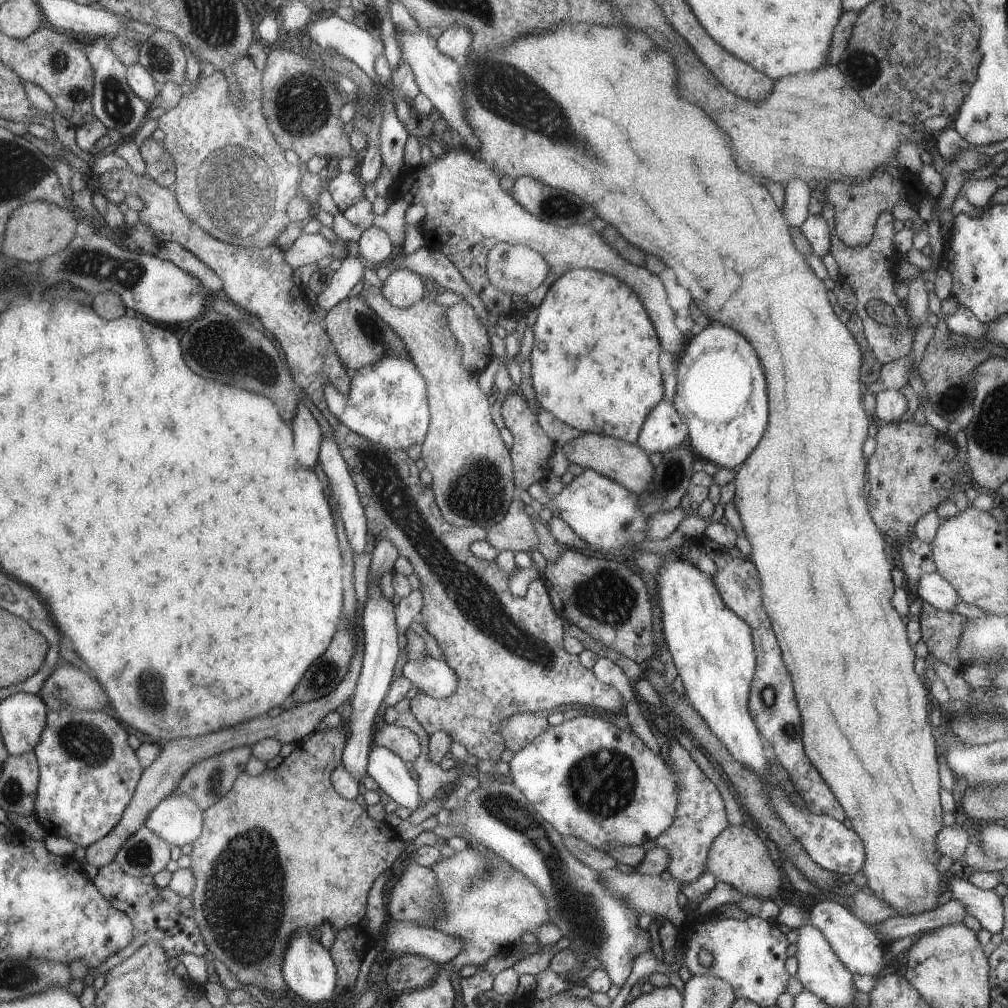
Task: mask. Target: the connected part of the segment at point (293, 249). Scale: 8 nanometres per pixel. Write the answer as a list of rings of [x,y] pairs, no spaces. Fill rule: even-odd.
[[[303,233],[285,252],[285,261],[293,266],[294,269],[305,264],[312,264],[318,262],[324,256],[332,254],[334,259],[339,258],[343,260],[346,258],[346,242],[342,239],[336,242],[328,242],[320,233],[306,234]]]

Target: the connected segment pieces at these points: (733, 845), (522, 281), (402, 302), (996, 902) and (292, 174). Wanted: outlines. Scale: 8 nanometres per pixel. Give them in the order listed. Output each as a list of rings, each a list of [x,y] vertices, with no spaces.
[[[746,824],[730,825],[725,828],[712,843],[708,853],[707,870],[716,876],[717,880],[732,884],[738,892],[747,895],[772,896],[780,892],[782,874],[776,870],[774,861],[770,858],[771,850],[766,856],[766,846],[760,836]]]
[[[499,242],[486,255],[486,275],[498,290],[526,296],[546,280],[548,264],[530,246]]]
[[[394,269],[383,282],[380,292],[390,304],[407,309],[424,297],[426,282],[422,275],[410,269]]]
[[[953,875],[947,888],[952,891],[951,898],[962,903],[967,914],[975,916],[990,934],[1001,932],[1005,923],[1005,908],[1002,897],[996,896],[994,890],[985,891],[967,881],[967,878]]]
[[[249,56],[239,58],[233,66],[237,81],[241,88],[241,94],[243,96],[243,105],[238,107],[230,101],[230,92],[228,91],[228,81],[226,81],[226,75],[222,71],[214,71],[210,76],[200,78],[191,89],[190,94],[183,96],[180,102],[175,107],[172,107],[165,114],[162,114],[158,120],[158,129],[165,132],[163,140],[164,150],[166,155],[172,161],[175,162],[175,175],[176,180],[174,182],[174,190],[176,190],[177,201],[181,205],[181,209],[185,211],[187,215],[197,224],[203,227],[211,235],[216,236],[225,243],[232,243],[241,247],[267,247],[268,244],[274,242],[274,238],[284,231],[284,228],[288,226],[288,215],[286,214],[286,204],[288,200],[294,198],[294,194],[298,192],[298,184],[300,184],[300,178],[302,178],[302,172],[298,165],[290,164],[286,158],[284,158],[284,150],[282,145],[276,139],[269,124],[266,124],[266,118],[262,114],[262,83],[263,71],[254,66],[254,62]]]

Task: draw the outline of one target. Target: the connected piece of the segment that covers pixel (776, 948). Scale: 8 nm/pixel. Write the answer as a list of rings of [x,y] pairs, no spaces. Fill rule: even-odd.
[[[750,916],[747,920],[726,918],[723,920],[692,919],[677,921],[676,928],[679,931],[678,943],[684,945],[686,959],[684,965],[687,966],[691,974],[716,975],[727,980],[737,998],[747,998],[756,1002],[761,1007],[774,1006],[778,996],[784,994],[788,986],[788,972],[784,968],[788,960],[788,940],[780,932],[779,926],[772,926],[770,920],[763,920],[758,916]],[[707,950],[712,954],[713,962],[710,966],[703,966],[698,961],[698,953]]]

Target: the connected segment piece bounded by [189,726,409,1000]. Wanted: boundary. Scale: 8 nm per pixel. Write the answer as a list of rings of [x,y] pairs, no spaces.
[[[321,726],[321,727],[319,727],[319,728],[317,728],[317,729],[316,729],[316,730],[314,730],[314,732],[312,732],[312,733],[311,733],[311,734],[310,734],[310,736],[307,736],[307,737],[306,737],[306,738],[305,738],[305,739],[304,739],[304,740],[302,740],[302,741],[300,741],[300,742],[299,742],[299,743],[298,743],[298,744],[297,744],[297,747],[296,747],[296,748],[295,748],[295,749],[294,749],[294,750],[293,750],[293,751],[292,751],[292,752],[291,752],[291,753],[290,753],[290,754],[289,754],[289,755],[288,755],[288,756],[287,756],[287,757],[285,757],[285,758],[284,758],[284,760],[282,760],[282,762],[280,762],[280,764],[278,764],[278,765],[277,765],[277,766],[276,766],[276,767],[274,767],[274,768],[267,768],[267,767],[266,767],[266,768],[265,768],[265,770],[264,770],[264,771],[263,771],[263,772],[262,772],[262,773],[260,773],[260,774],[258,774],[258,775],[257,775],[257,776],[253,776],[253,777],[251,777],[251,776],[250,776],[250,775],[248,775],[248,773],[246,773],[246,772],[244,772],[244,773],[242,773],[242,774],[240,774],[240,776],[238,776],[238,778],[237,778],[237,780],[236,780],[236,781],[234,781],[234,784],[233,784],[233,788],[232,788],[232,789],[230,789],[230,790],[229,790],[229,792],[228,792],[228,793],[226,793],[226,794],[225,794],[225,796],[224,796],[224,797],[222,797],[222,798],[221,798],[221,800],[220,800],[220,801],[218,801],[218,802],[217,802],[217,804],[216,804],[216,805],[212,805],[212,806],[211,806],[211,807],[210,807],[210,808],[209,808],[209,809],[208,809],[208,810],[205,810],[205,811],[204,811],[204,812],[203,812],[203,829],[202,829],[202,832],[201,832],[201,833],[200,833],[200,836],[199,836],[199,837],[198,837],[198,838],[197,838],[197,839],[196,839],[196,840],[195,840],[195,841],[194,841],[194,842],[193,842],[193,843],[192,843],[192,845],[193,845],[193,850],[192,850],[192,851],[191,851],[191,853],[190,853],[190,856],[191,856],[191,864],[190,864],[190,866],[189,866],[189,867],[190,867],[190,868],[191,868],[191,869],[192,869],[192,870],[193,870],[193,873],[194,873],[194,876],[195,876],[195,887],[194,887],[194,888],[193,888],[193,893],[192,893],[192,894],[191,894],[191,896],[190,896],[190,897],[191,897],[191,898],[192,898],[192,906],[193,906],[193,909],[194,909],[194,910],[195,910],[195,911],[196,911],[196,919],[197,919],[197,922],[198,922],[198,923],[199,923],[199,924],[200,924],[200,927],[201,927],[201,933],[202,933],[202,934],[203,934],[203,935],[204,935],[204,939],[205,939],[205,943],[206,943],[206,946],[207,946],[207,947],[208,947],[208,949],[209,949],[209,950],[210,950],[210,953],[209,953],[209,957],[210,957],[210,958],[216,958],[216,959],[219,959],[219,960],[220,960],[220,961],[222,961],[222,962],[224,962],[224,964],[225,964],[225,965],[226,965],[226,968],[228,968],[228,970],[230,970],[230,972],[232,972],[232,974],[235,974],[235,975],[236,975],[236,976],[237,976],[237,978],[238,978],[238,980],[239,980],[239,981],[240,981],[240,982],[242,982],[242,984],[246,984],[246,985],[248,985],[248,984],[252,984],[252,986],[258,986],[258,988],[260,988],[260,989],[261,989],[261,990],[262,990],[262,989],[264,989],[264,990],[265,990],[265,989],[266,989],[266,990],[269,990],[269,991],[272,991],[272,992],[275,992],[275,994],[278,994],[278,995],[279,995],[279,997],[278,997],[278,998],[277,998],[277,1000],[280,1000],[280,998],[281,998],[281,996],[287,996],[287,997],[289,997],[289,998],[290,998],[290,997],[292,997],[292,996],[288,996],[288,995],[286,995],[286,990],[288,990],[288,988],[286,988],[286,983],[287,983],[287,982],[286,982],[286,981],[285,981],[285,976],[284,976],[284,972],[283,972],[283,966],[284,966],[284,958],[285,958],[285,954],[286,954],[286,952],[288,952],[288,948],[289,948],[289,946],[290,946],[290,942],[292,942],[292,940],[293,940],[293,938],[294,938],[294,936],[297,936],[297,934],[298,934],[298,933],[310,933],[310,934],[311,934],[311,935],[312,935],[312,936],[313,936],[313,937],[318,937],[318,938],[319,938],[319,939],[320,939],[320,928],[322,928],[322,924],[324,924],[324,920],[328,920],[328,922],[329,922],[329,923],[330,923],[330,924],[331,924],[331,925],[332,925],[332,928],[333,928],[333,930],[335,930],[335,931],[339,931],[339,930],[340,930],[340,929],[345,929],[345,928],[346,928],[346,926],[350,926],[350,925],[356,925],[356,924],[358,924],[358,923],[360,923],[360,922],[361,922],[361,921],[362,921],[362,920],[363,920],[363,919],[364,919],[364,914],[366,914],[366,898],[368,898],[368,890],[370,890],[370,886],[372,886],[372,882],[374,882],[374,880],[376,880],[376,878],[378,878],[378,876],[380,876],[380,874],[382,874],[382,872],[384,872],[384,870],[386,870],[386,868],[390,868],[390,866],[392,866],[392,864],[394,864],[394,860],[396,860],[396,858],[398,858],[398,856],[400,856],[400,854],[402,854],[402,852],[404,852],[404,850],[408,850],[408,848],[409,848],[409,846],[408,846],[408,844],[406,844],[406,842],[402,842],[402,840],[400,840],[400,836],[396,836],[396,832],[394,832],[394,829],[395,829],[395,828],[392,828],[392,825],[391,825],[391,824],[386,824],[386,820],[384,820],[384,821],[380,821],[380,822],[378,822],[378,821],[377,821],[377,820],[374,820],[374,819],[371,819],[371,818],[370,818],[370,815],[369,815],[369,814],[368,814],[368,812],[367,812],[367,810],[366,810],[366,808],[362,808],[362,806],[360,806],[360,804],[357,804],[357,803],[356,803],[356,802],[355,802],[355,801],[349,801],[349,800],[346,800],[346,799],[345,799],[345,798],[344,798],[344,797],[343,797],[343,796],[340,796],[340,795],[339,795],[339,794],[338,794],[338,792],[336,792],[336,789],[335,789],[335,788],[334,788],[334,785],[333,785],[333,784],[332,784],[332,781],[331,781],[331,774],[332,774],[332,771],[333,771],[333,770],[334,770],[334,769],[335,769],[335,768],[336,768],[336,767],[337,767],[337,766],[340,766],[340,765],[342,765],[342,761],[343,761],[343,758],[344,758],[344,752],[345,752],[345,744],[346,744],[346,742],[347,742],[347,740],[348,740],[348,739],[347,739],[347,738],[346,738],[346,733],[345,733],[345,732],[344,732],[344,730],[343,730],[343,728],[342,728],[342,726],[338,726],[338,727],[334,727],[334,728],[330,728],[330,727],[327,727],[327,726]]]

